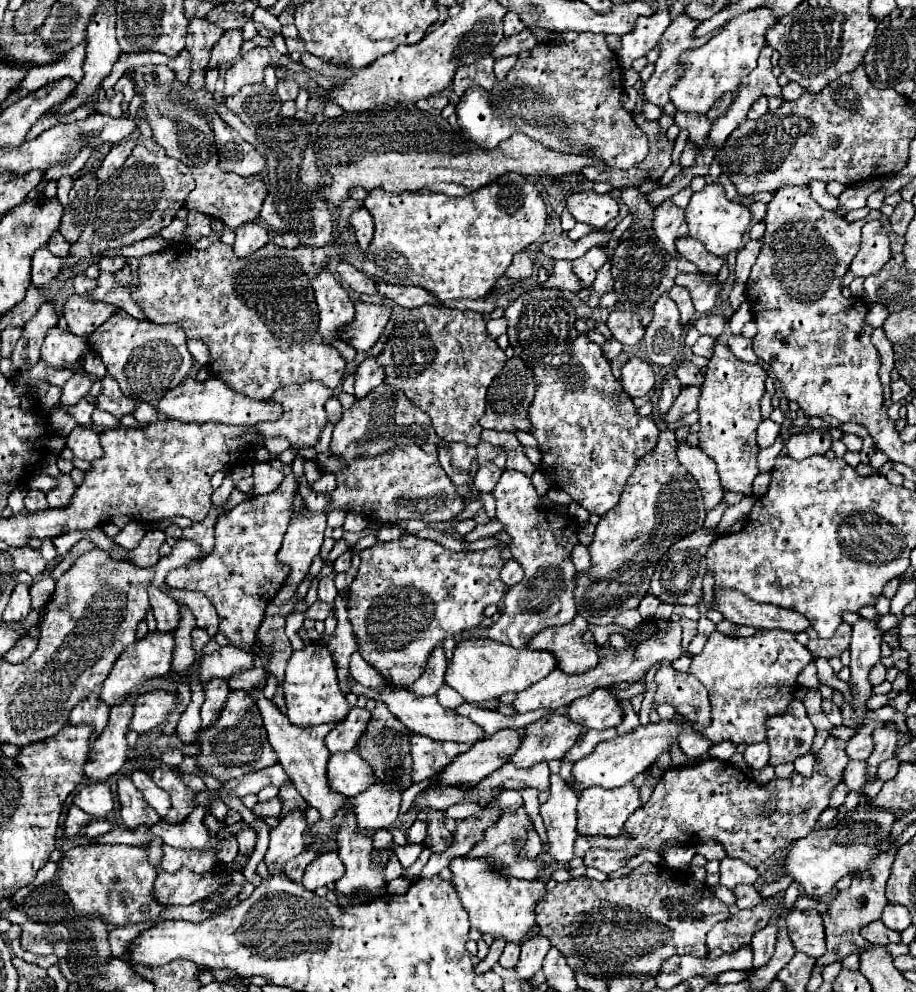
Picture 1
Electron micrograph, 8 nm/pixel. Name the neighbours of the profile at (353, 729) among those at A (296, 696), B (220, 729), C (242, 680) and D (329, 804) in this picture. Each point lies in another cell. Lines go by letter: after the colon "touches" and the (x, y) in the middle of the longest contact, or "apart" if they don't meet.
A: touches (344, 717)
B: apart
C: apart
D: touches (324, 740)

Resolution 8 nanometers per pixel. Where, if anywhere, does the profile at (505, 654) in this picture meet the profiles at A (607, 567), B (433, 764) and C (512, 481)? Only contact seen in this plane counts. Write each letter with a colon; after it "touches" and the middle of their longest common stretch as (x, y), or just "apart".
A: apart
B: apart
C: touches (505, 644)

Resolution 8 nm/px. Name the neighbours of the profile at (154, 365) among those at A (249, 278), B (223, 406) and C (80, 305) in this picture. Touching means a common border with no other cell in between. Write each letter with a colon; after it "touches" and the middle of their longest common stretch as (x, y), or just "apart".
A: touches (168, 323)
B: touches (169, 390)
C: touches (102, 323)

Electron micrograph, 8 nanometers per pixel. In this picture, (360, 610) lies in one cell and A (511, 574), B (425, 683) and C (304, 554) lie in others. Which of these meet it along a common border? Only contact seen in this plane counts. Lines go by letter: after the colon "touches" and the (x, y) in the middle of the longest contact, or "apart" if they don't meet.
A: touches (500, 577)
B: touches (425, 666)
C: apart

